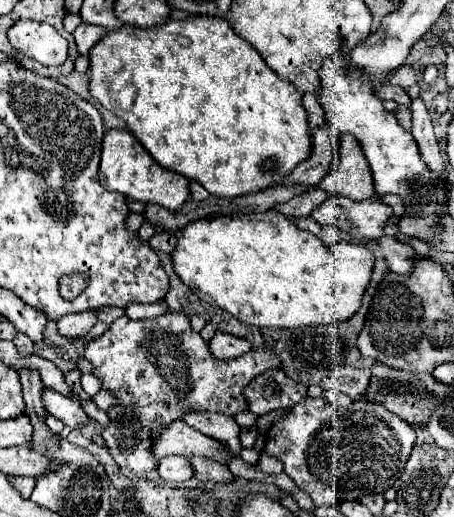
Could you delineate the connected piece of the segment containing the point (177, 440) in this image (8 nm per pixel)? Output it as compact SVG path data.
M174 422L162 430L162 434L154 440L152 446L154 456L164 458L170 454L180 456L202 456L210 460L218 460L222 464L228 464L232 454L226 450L226 446L210 436L204 436L202 432L194 430L186 422Z

